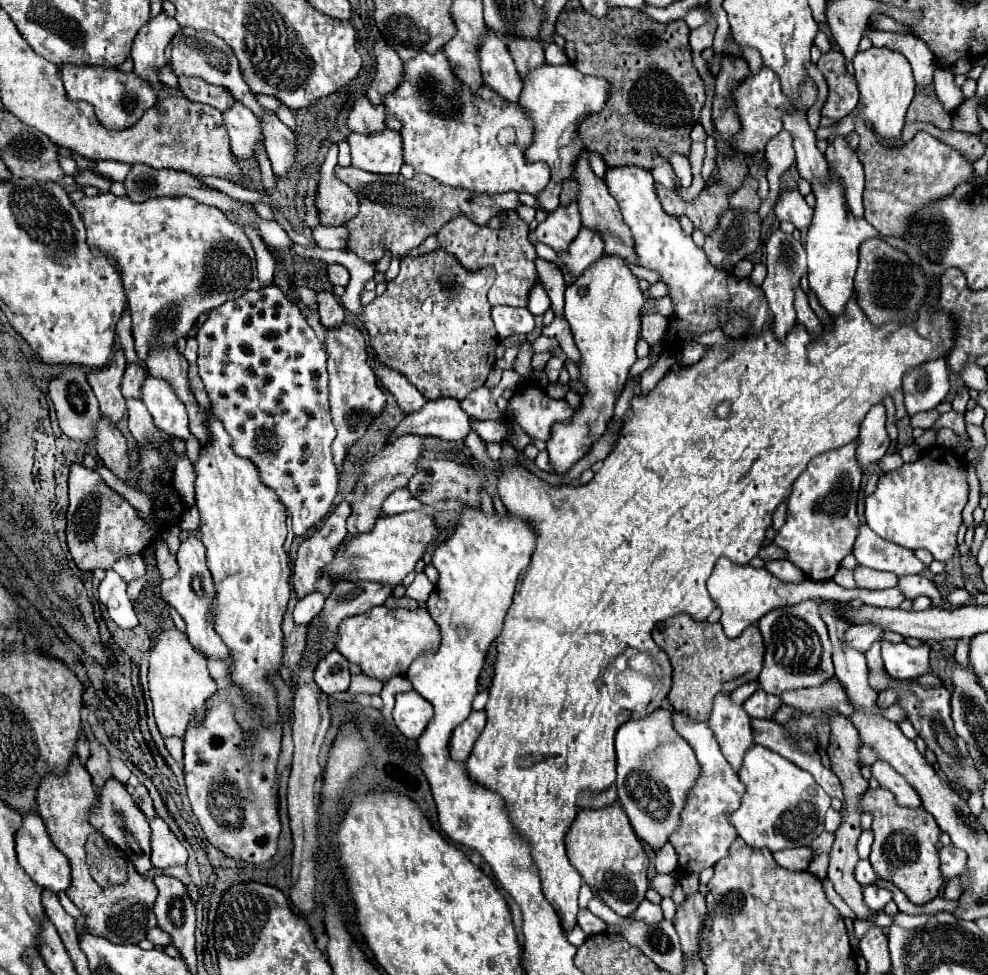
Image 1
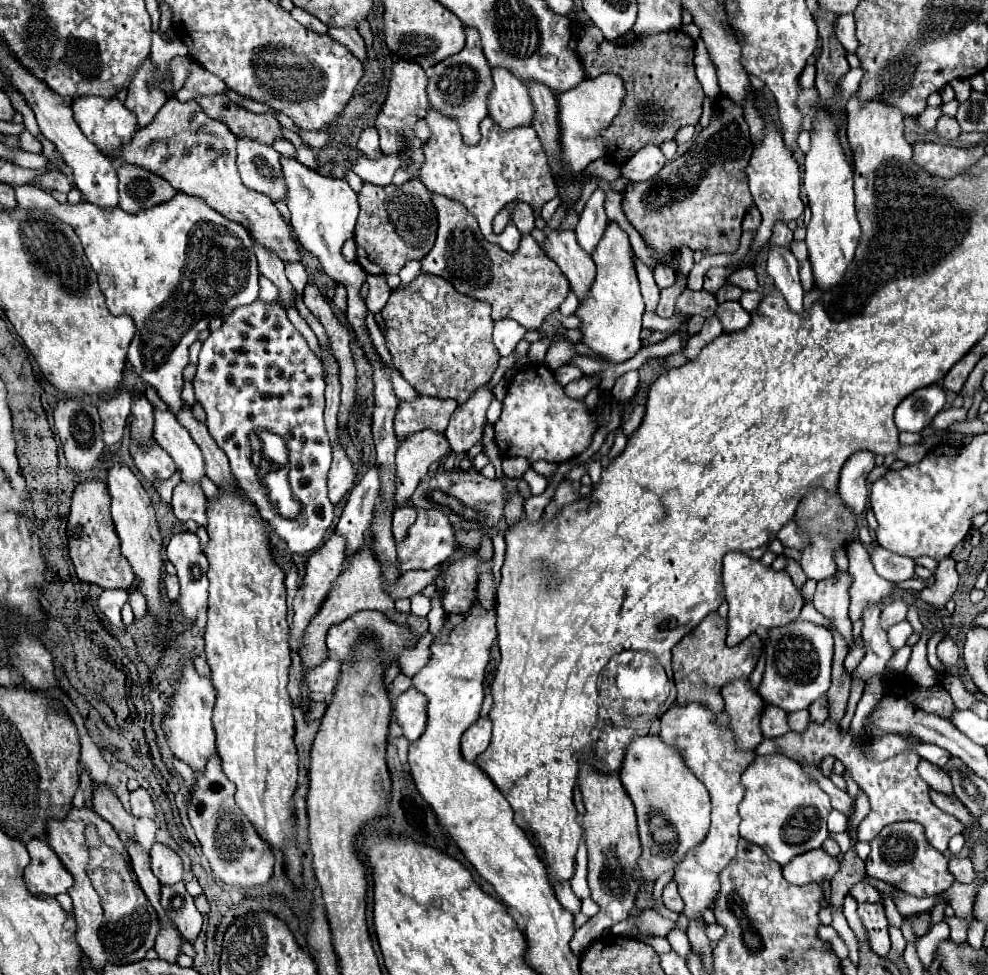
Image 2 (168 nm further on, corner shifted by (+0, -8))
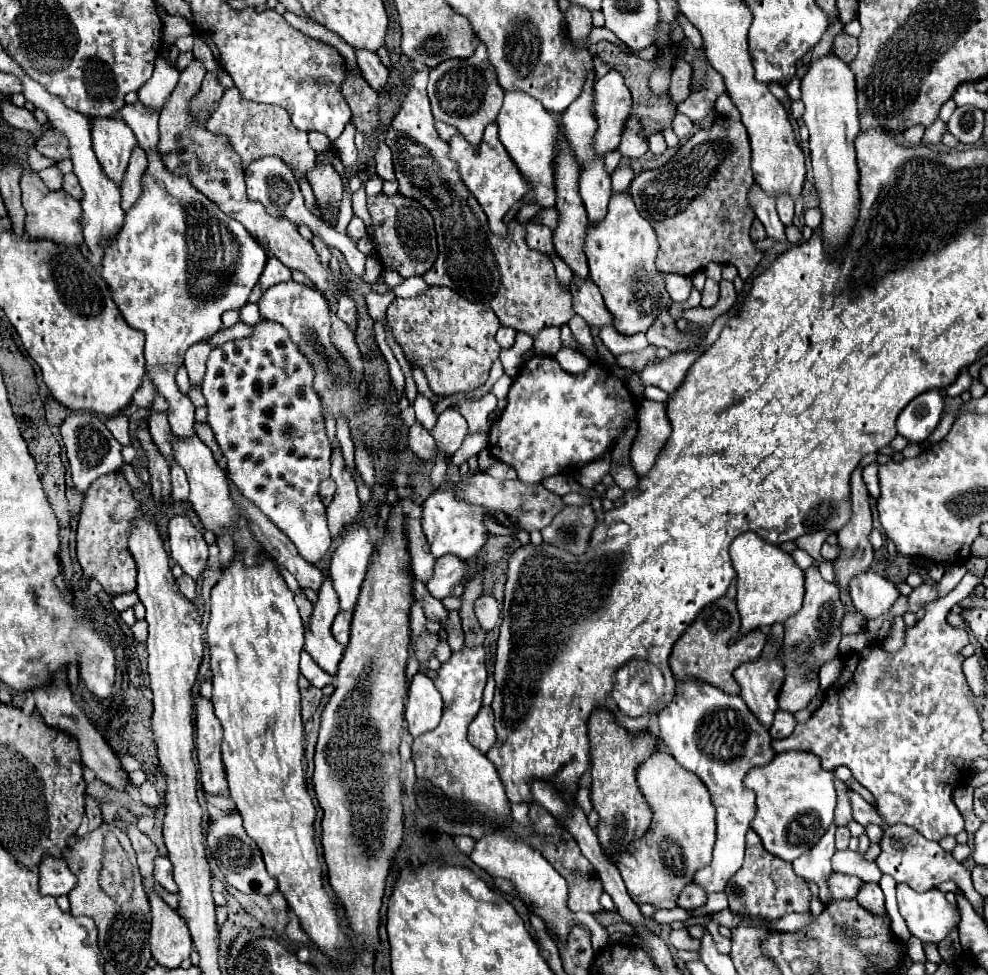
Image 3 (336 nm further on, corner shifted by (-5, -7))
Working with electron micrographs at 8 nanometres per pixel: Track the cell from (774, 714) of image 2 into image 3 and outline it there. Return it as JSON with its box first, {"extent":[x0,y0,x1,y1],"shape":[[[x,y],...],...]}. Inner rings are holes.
{"extent":[770,710,796,740],"shape":[[[778,710],[776,716],[774,716],[774,722],[772,722],[772,726],[770,726],[770,736],[772,736],[774,740],[778,740],[778,738],[788,738],[788,736],[792,734],[794,726],[796,726],[794,716],[792,716],[790,712],[786,712],[786,710]]]}

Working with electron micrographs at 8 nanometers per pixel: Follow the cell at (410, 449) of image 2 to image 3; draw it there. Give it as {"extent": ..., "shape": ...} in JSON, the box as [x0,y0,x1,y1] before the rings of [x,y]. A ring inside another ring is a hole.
{"extent":[432,408,468,456],"shape":[[[448,408],[438,416],[436,428],[432,430],[432,436],[438,444],[438,452],[444,456],[452,456],[464,442],[468,434],[468,424],[464,416],[458,412],[458,408]]]}

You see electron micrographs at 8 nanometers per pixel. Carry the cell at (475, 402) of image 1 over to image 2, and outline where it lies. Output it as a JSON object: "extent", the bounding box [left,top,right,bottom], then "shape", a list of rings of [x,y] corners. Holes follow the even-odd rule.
{"extent":[395,397,457,439],"shape":[[[421,397],[413,399],[413,403],[401,401],[395,415],[395,433],[399,439],[409,437],[415,431],[437,431],[443,433],[447,429],[449,417],[455,411],[457,403],[453,399],[437,399],[437,397]]]}

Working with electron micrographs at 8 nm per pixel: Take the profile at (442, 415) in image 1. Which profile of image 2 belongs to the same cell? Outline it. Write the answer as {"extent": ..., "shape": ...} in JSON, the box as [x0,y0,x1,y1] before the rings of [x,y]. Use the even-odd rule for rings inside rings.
{"extent":[335,465,379,551],"shape":[[[373,465],[349,493],[343,515],[335,527],[335,531],[347,537],[347,551],[357,551],[363,545],[365,531],[373,521],[373,507],[377,505],[379,491],[379,467]]]}

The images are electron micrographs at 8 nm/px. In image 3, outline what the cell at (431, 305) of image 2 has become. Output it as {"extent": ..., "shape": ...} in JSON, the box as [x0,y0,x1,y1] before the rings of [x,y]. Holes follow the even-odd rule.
{"extent":[386,286,500,396],"shape":[[[430,286],[428,292],[418,298],[410,298],[410,300],[394,298],[392,304],[388,306],[386,318],[392,328],[392,334],[396,336],[398,344],[402,346],[402,350],[406,354],[406,358],[424,370],[434,394],[450,396],[456,392],[472,392],[488,380],[488,372],[500,352],[500,346],[494,340],[494,336],[500,328],[500,322],[488,306],[468,302],[462,296],[458,296],[456,292],[452,292],[450,288]]]}

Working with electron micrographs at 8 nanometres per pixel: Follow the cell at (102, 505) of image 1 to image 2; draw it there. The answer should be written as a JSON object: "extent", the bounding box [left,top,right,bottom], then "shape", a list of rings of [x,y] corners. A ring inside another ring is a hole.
{"extent":[67,479,133,589],"shape":[[[87,479],[77,483],[71,501],[71,513],[67,521],[67,541],[69,557],[75,565],[75,573],[85,583],[97,583],[99,587],[121,587],[129,589],[133,585],[133,569],[129,561],[121,555],[121,539],[115,533],[111,519],[111,497],[107,485],[99,479]]]}

